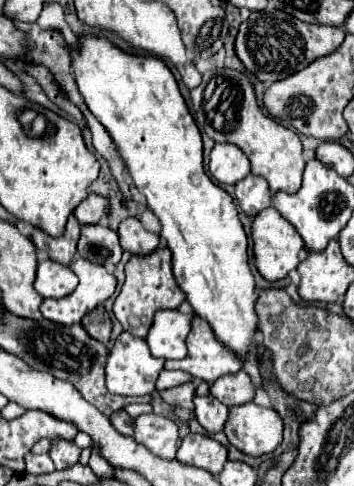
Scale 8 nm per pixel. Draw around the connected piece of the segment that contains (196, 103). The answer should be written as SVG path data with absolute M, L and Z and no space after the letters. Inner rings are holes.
M218 68L208 70L202 76L200 86L190 90L192 98L192 110L198 128L214 140L214 142L230 142L236 144L250 160L252 174L262 176L270 192L288 192L296 194L302 184L302 172L306 166L306 160L302 156L302 142L296 132L278 126L274 118L268 118L256 104L254 88L250 80L236 70Z

